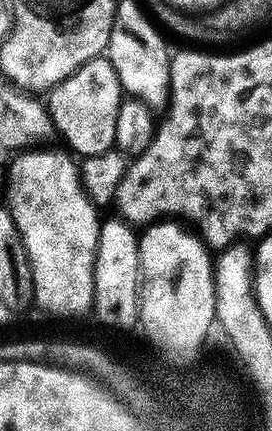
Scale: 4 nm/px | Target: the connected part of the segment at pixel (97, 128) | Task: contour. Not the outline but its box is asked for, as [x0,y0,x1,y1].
[45,55,125,158]

